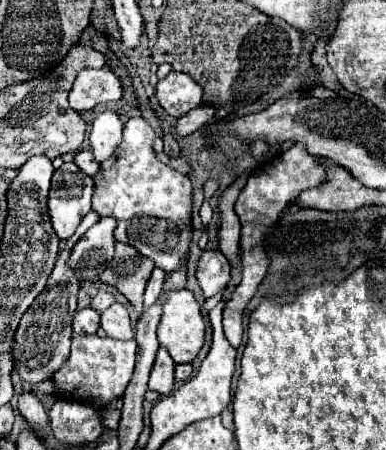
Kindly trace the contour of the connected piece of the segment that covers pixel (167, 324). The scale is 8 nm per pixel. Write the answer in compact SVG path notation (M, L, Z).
M188 289L182 291L170 291L164 305L164 315L158 325L158 341L162 347L166 347L176 363L192 363L196 355L200 353L206 333L204 333L204 319L200 313L200 305L194 299L194 295Z

